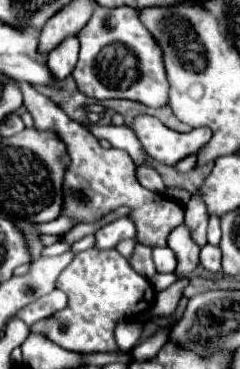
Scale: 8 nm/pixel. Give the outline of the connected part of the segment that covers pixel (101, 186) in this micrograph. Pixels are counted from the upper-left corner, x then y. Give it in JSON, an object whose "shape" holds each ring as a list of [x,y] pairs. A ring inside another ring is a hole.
{"shape":[[[20,83],[22,95],[24,95],[24,105],[34,117],[36,129],[38,131],[52,131],[66,143],[66,151],[70,157],[70,163],[66,165],[64,173],[64,205],[62,205],[62,215],[80,223],[96,223],[108,213],[128,207],[128,219],[136,225],[136,241],[148,247],[166,247],[168,235],[174,227],[182,225],[184,221],[184,207],[170,199],[168,195],[158,195],[142,185],[138,185],[136,179],[136,165],[132,163],[130,155],[122,149],[104,149],[100,147],[98,139],[72,121],[58,105],[54,105],[48,97],[40,95],[34,91],[32,85]]]}

